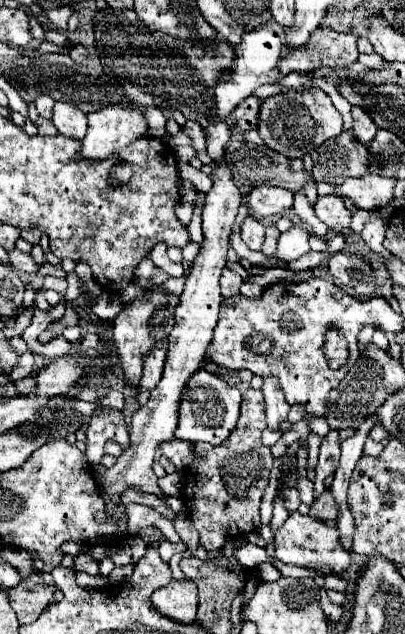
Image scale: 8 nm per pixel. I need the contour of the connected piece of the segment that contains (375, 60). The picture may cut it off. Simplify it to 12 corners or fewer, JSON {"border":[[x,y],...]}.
{"border":[[375,52],[360,54],[358,61],[374,69],[389,66],[389,62]]}

